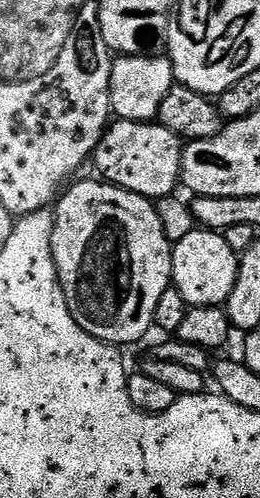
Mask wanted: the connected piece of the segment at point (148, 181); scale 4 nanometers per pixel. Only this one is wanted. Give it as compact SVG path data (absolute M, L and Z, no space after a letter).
M117 119L115 123L105 132L104 137L100 139L100 144L96 147L94 153L94 164L101 177L107 183L116 184L120 188L130 190L139 196L145 196L147 200L157 201L164 196L173 195L182 184L180 167L184 150L180 137L175 136L166 126L159 122L145 122L142 120L121 120Z

